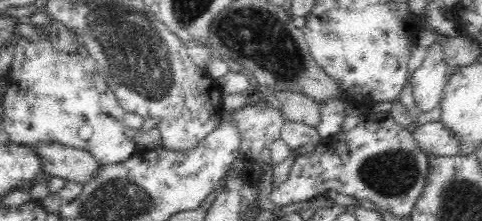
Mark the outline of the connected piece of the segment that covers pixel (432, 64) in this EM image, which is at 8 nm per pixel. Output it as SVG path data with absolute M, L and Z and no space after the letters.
M443 45L429 46L427 56L409 78L408 95L411 108L416 113L427 113L436 108L448 80L447 63L443 54Z

